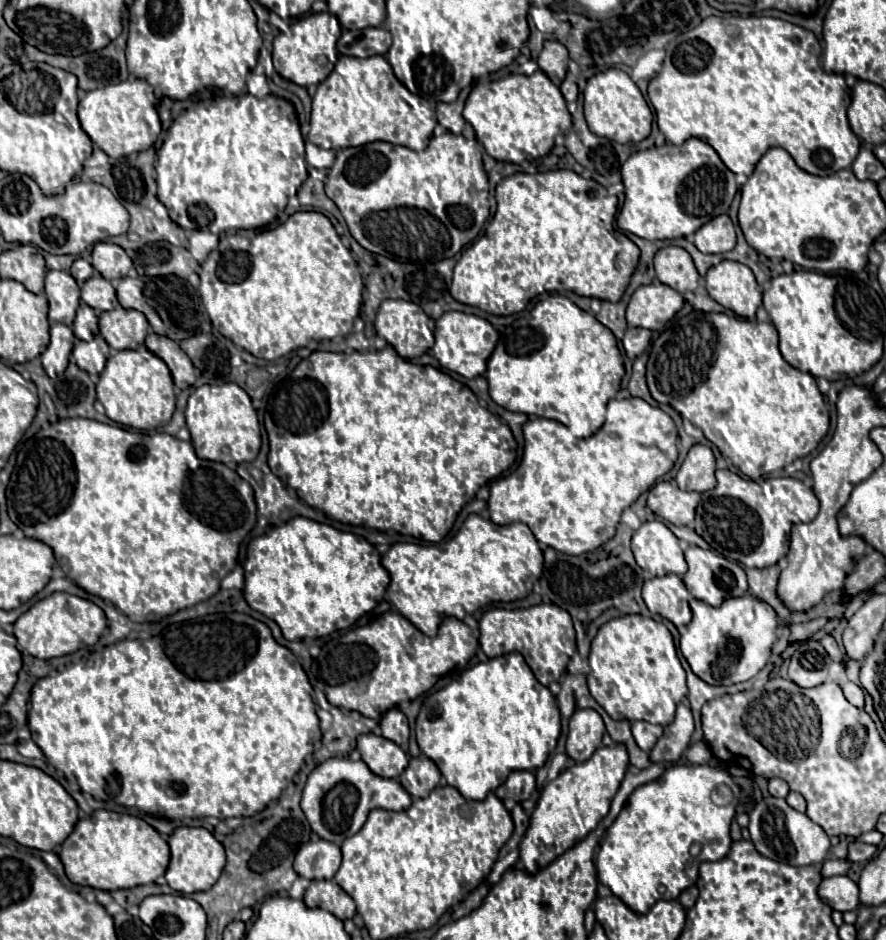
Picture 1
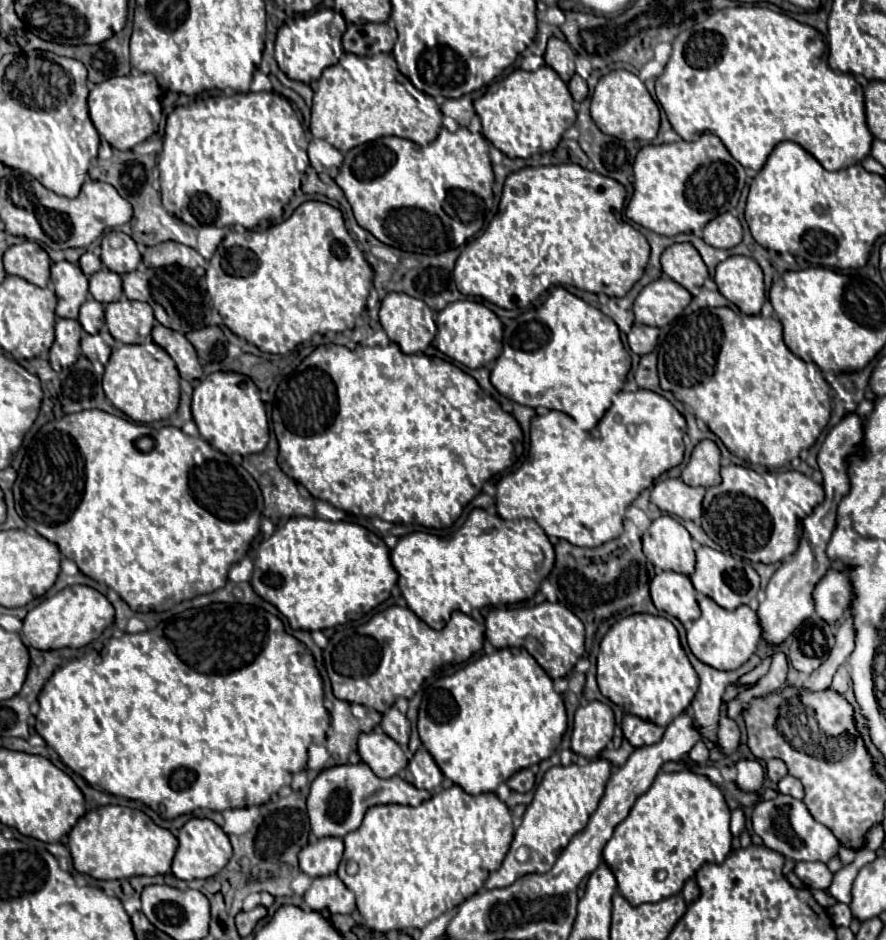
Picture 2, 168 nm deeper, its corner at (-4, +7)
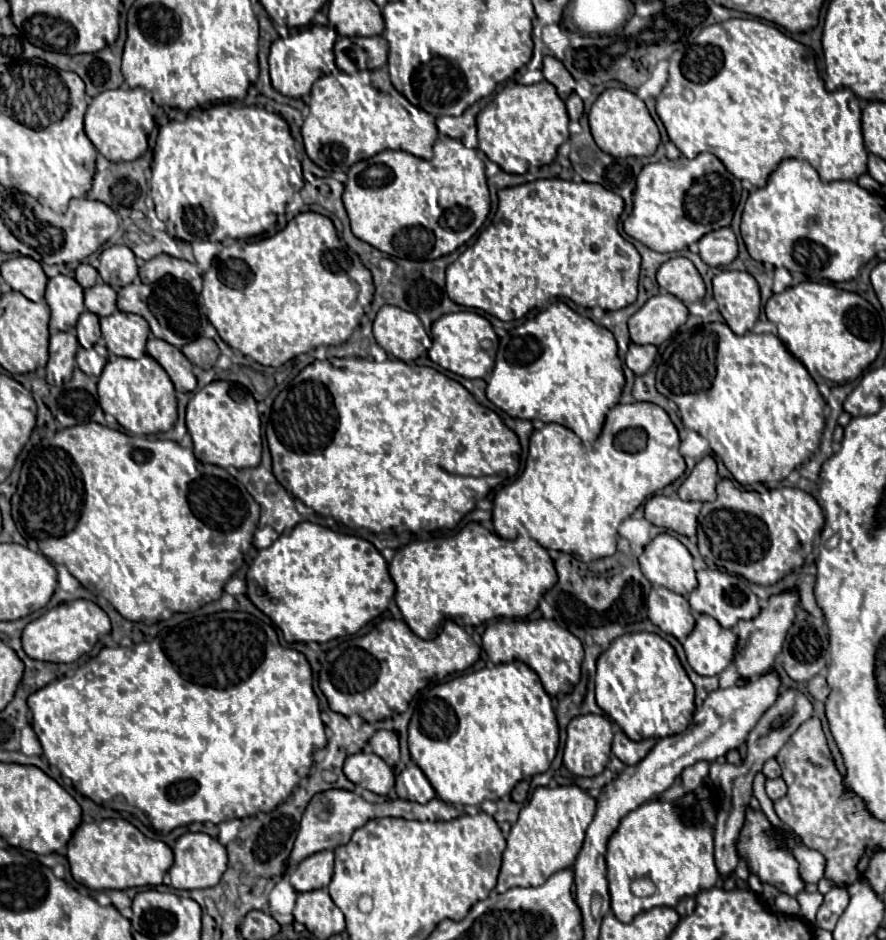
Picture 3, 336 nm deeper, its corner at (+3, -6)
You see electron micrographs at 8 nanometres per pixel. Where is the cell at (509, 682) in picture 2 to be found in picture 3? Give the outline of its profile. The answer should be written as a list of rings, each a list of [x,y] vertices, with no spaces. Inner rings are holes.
[[[509,663],[495,665],[493,669],[463,673],[425,689],[417,695],[415,713],[409,721],[411,759],[421,767],[437,797],[457,807],[481,805],[485,799],[497,801],[503,795],[509,795],[519,781],[545,773],[555,759],[557,745],[559,727],[551,699],[545,693],[537,673],[525,663],[521,663],[521,669]]]

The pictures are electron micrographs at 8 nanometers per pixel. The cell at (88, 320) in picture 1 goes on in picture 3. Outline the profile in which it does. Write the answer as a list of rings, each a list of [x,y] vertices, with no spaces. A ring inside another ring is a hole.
[[[83,311],[77,323],[77,339],[79,343],[89,349],[101,339],[101,329],[99,329],[99,317],[91,311]]]

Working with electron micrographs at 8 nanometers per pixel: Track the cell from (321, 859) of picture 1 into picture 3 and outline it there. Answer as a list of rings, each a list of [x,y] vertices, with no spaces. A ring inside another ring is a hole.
[[[319,851],[315,855],[309,855],[303,859],[293,875],[289,877],[289,883],[295,891],[315,891],[325,889],[333,875],[333,851]]]

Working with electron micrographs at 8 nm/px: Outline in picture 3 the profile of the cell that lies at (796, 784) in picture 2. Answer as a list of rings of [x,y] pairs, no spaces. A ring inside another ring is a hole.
[[[781,777],[767,779],[765,789],[767,789],[767,795],[769,795],[771,801],[775,801],[775,799],[779,799],[779,797],[783,797],[787,793],[787,785],[785,785],[785,781]]]

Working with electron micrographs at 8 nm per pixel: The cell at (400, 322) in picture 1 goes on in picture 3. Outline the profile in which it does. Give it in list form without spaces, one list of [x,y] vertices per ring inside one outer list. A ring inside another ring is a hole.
[[[383,305],[379,309],[373,321],[373,335],[391,357],[407,363],[431,348],[431,339],[419,317],[395,305]]]

